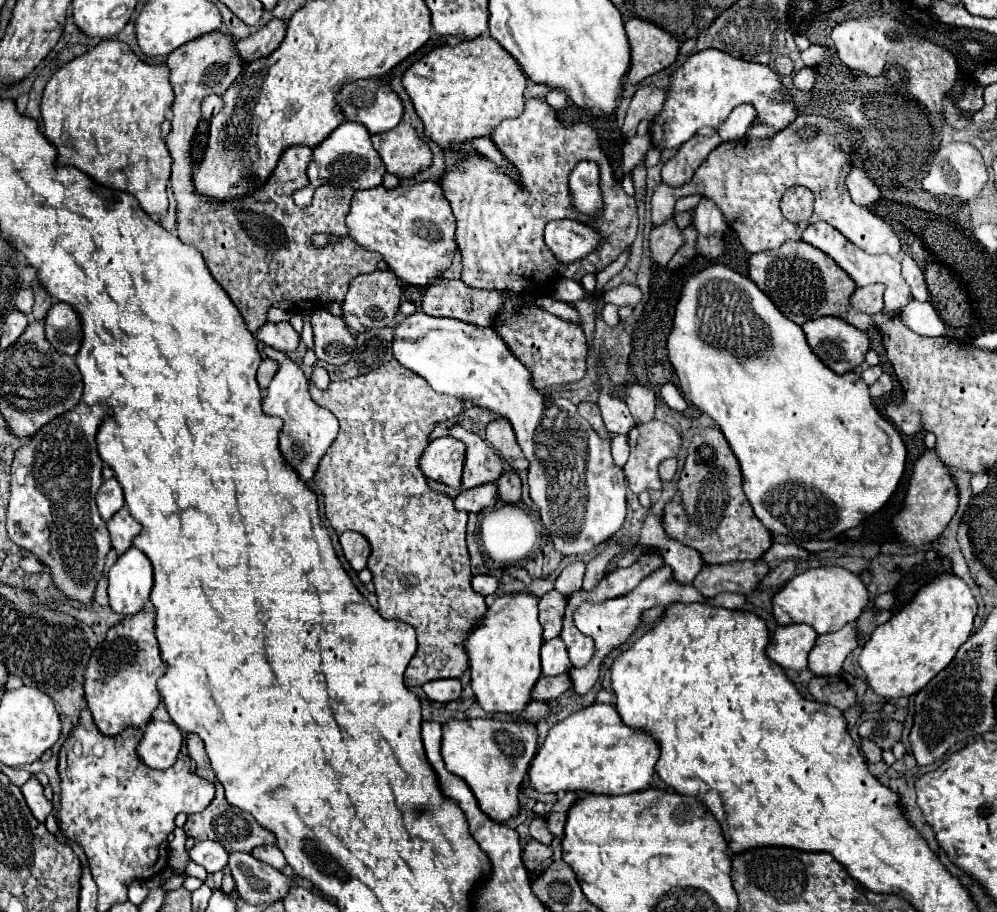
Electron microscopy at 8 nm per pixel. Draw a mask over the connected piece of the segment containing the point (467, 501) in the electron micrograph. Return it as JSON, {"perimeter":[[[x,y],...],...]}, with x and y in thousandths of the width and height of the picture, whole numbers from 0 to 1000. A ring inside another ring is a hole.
{"perimeter":[[[484,531],[480,535],[462,537],[456,546],[456,557],[466,561],[484,561],[498,553],[498,533],[496,531]]]}

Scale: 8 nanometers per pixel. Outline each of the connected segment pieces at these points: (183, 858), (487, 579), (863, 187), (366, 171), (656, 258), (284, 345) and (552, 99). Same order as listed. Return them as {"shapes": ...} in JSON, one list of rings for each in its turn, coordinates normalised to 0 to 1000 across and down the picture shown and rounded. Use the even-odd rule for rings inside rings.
{"shapes":[[[[176,908],[174,914],[176,914],[176,919],[170,925],[170,950],[178,954],[176,958],[182,958],[184,952],[188,950],[188,945],[190,945],[190,939],[188,939],[188,932],[186,932],[188,917],[186,917],[184,908]]],[[[476,632],[474,638],[472,638],[472,643],[474,643],[480,651],[484,651],[484,654],[492,654],[492,651],[498,649],[501,638],[498,638],[498,634],[494,634],[494,632]]],[[[854,182],[854,189],[848,195],[848,204],[850,204],[854,217],[860,219],[860,224],[864,224],[864,226],[872,226],[884,217],[882,208],[878,206],[878,202],[870,195],[870,191],[864,184]]],[[[344,134],[328,154],[324,154],[314,164],[314,175],[310,180],[310,195],[314,204],[320,202],[338,202],[338,204],[352,204],[352,206],[376,206],[384,200],[386,180],[382,180],[382,171],[374,162],[372,147],[364,136]]],[[[671,239],[663,248],[657,248],[653,252],[651,270],[653,270],[653,283],[657,289],[667,292],[675,283],[675,279],[685,270],[685,259],[677,246],[677,239]]],[[[268,353],[258,362],[258,373],[282,386],[292,386],[298,384],[300,379],[300,366],[294,362],[290,353],[280,353],[280,355]]],[[[555,96],[549,103],[549,114],[553,114],[557,121],[565,118],[565,112],[569,112],[569,101],[563,96]]]]}

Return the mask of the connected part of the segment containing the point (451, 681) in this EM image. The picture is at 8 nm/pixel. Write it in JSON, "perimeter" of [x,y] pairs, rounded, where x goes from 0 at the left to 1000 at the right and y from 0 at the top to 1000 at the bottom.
{"perimeter":[[[446,743],[446,746],[432,746],[430,750],[424,750],[424,759],[430,768],[448,772],[452,768],[458,768],[462,763],[462,748],[458,743]]]}

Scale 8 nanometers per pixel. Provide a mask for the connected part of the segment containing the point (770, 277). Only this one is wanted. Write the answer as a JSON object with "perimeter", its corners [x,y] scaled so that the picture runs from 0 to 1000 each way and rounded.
{"perimeter":[[[787,265],[779,274],[759,276],[751,283],[751,305],[767,320],[775,333],[795,353],[807,355],[823,346],[842,346],[862,362],[874,360],[874,346],[854,338],[852,327],[860,311],[840,294],[840,289],[823,274],[809,265]]]}

